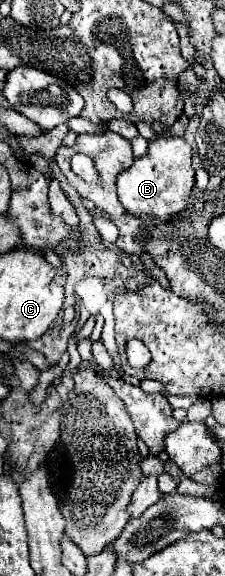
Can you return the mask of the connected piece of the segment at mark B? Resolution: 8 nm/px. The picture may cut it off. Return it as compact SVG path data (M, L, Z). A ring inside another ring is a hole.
M158 137L150 141L146 155L134 159L134 163L118 175L118 197L126 211L132 215L146 213L160 221L170 221L188 207L192 187L192 147L182 137Z

